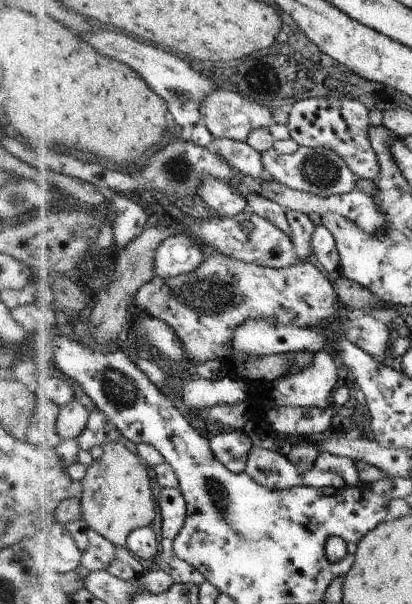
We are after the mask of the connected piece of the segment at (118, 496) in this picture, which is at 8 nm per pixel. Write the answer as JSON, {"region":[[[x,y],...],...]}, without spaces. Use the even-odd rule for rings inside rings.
{"region":[[[115,436],[105,444],[103,458],[78,472],[84,519],[119,548],[128,546],[134,530],[152,525],[157,518],[157,500],[147,465]]]}

